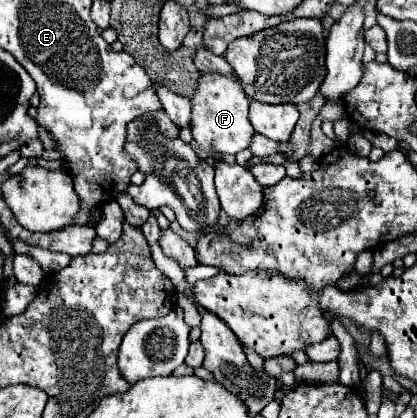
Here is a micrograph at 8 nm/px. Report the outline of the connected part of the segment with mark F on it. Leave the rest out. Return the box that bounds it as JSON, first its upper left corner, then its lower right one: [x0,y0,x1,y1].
[191,75,255,155]

